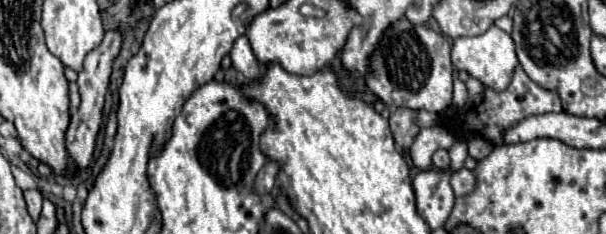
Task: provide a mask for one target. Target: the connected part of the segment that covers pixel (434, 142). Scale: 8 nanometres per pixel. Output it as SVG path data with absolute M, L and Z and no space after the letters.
M441 125L421 129L421 133L417 135L417 139L409 151L413 165L419 169L429 169L433 153L437 149L449 149L453 145L453 141L455 141L455 137L451 135L451 131L447 131Z

